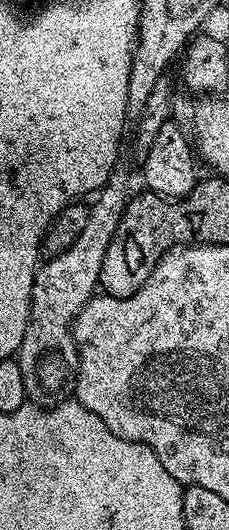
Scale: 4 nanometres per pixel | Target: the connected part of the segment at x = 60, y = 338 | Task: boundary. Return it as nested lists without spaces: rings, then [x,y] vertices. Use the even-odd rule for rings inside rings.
[[[120,164],[95,195],[96,203],[88,206],[86,228],[78,240],[74,240],[62,256],[47,259],[36,271],[26,336],[22,336],[18,351],[22,384],[26,384],[29,403],[47,408],[65,401],[73,393],[80,357],[72,338],[72,324],[80,315],[80,309],[97,293],[102,260],[106,256],[106,248],[110,248],[110,240],[114,240],[114,232],[118,232],[129,197],[128,170]]]

